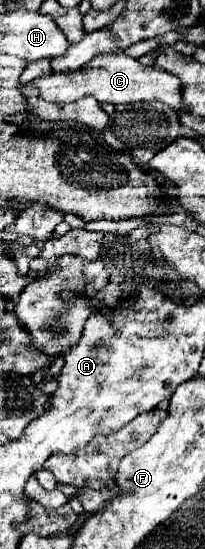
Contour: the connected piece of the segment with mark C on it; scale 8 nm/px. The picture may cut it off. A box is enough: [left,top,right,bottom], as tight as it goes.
[31,52,181,110]

